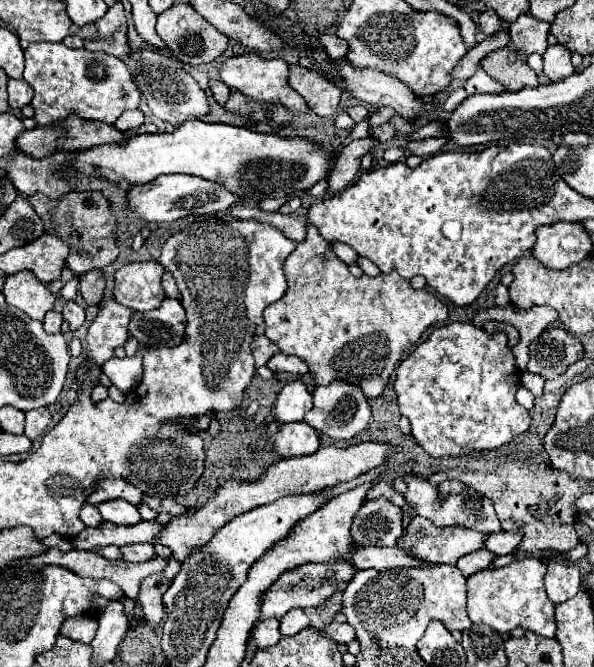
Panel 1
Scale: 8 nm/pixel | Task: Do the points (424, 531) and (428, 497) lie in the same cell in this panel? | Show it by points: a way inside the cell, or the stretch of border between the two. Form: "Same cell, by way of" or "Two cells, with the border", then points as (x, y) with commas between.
Two cells, with the border (409, 518), (424, 517), (431, 521), (435, 527), (461, 526), (480, 531), (488, 536)

